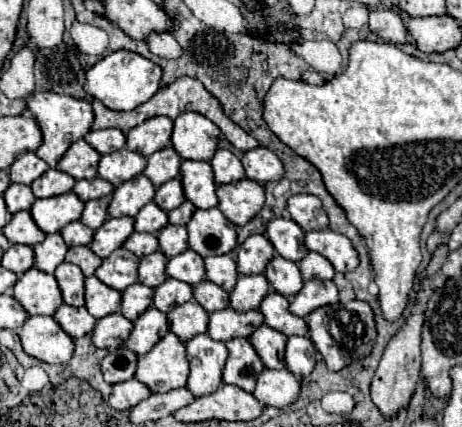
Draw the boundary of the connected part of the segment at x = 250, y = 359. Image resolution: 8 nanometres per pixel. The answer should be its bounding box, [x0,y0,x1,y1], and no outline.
[222,338,264,392]

